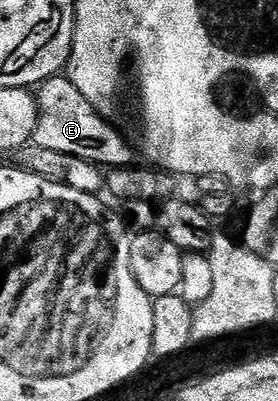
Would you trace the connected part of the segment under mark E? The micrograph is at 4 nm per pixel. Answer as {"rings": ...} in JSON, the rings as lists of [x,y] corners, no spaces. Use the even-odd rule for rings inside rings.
{"rings":[[[66,75],[50,76],[37,88],[39,117],[33,137],[36,148],[58,150],[60,154],[73,154],[73,158],[85,158],[85,162],[98,164],[104,170],[125,168],[136,163],[131,144],[111,125],[112,121],[99,112],[77,90],[77,86]]]}

